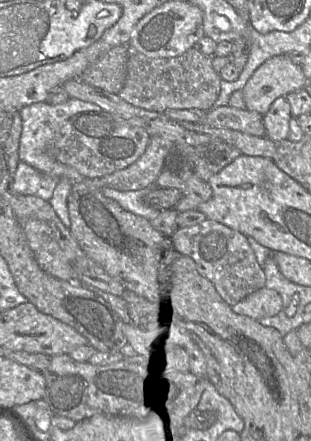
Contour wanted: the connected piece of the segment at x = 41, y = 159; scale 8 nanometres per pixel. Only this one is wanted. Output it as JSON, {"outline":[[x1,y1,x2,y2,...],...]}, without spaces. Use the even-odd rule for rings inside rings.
{"outline":[[69,98,61,104,49,104,46,101,37,102,22,107,20,110,22,131,19,140,18,156,20,161,33,167,42,174,51,174,57,160,50,155,50,146,57,139,64,124,72,116,84,112,99,112,102,109,91,102]]}

